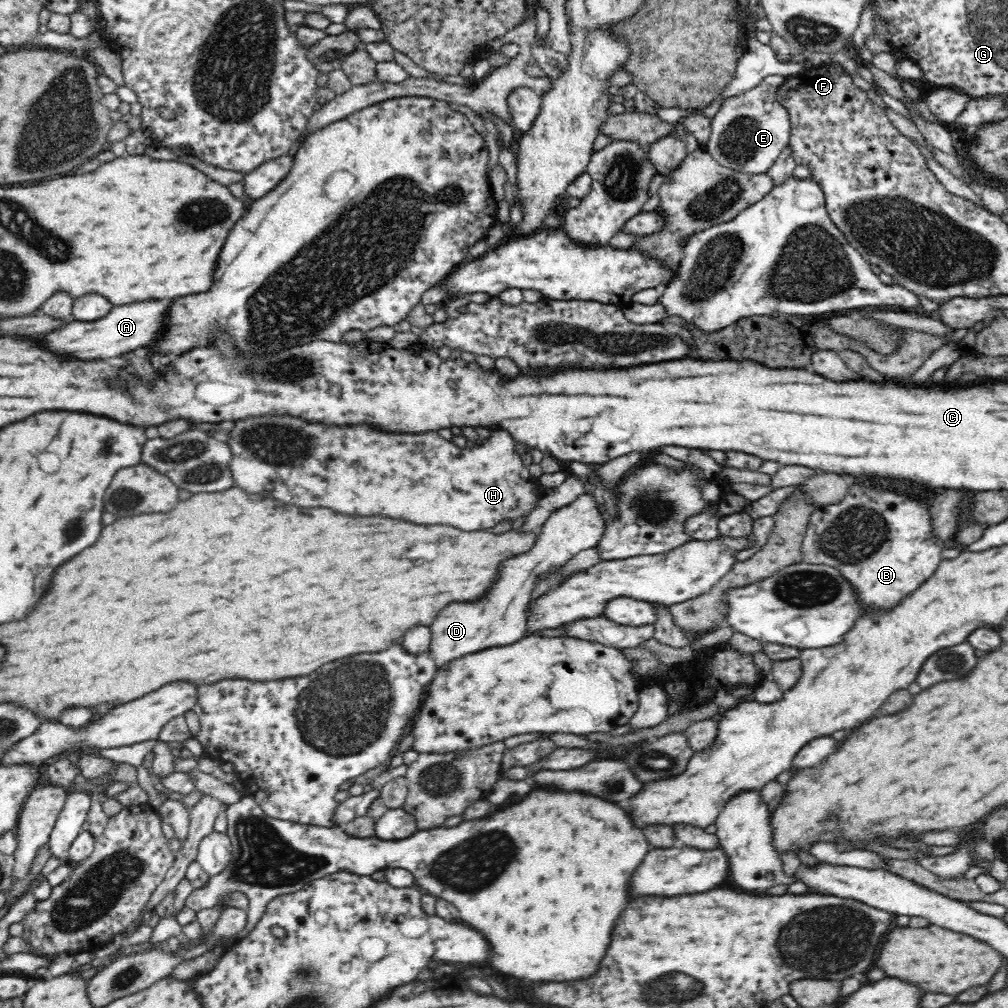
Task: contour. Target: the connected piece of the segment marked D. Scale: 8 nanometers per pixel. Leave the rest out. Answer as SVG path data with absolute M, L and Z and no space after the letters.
M585 491L570 504L558 508L542 526L542 532L536 538L536 544L520 556L504 560L500 566L500 578L492 588L486 592L484 598L476 602L456 602L448 604L436 620L432 622L432 644L430 652L438 668L448 664L450 660L462 658L470 652L480 652L492 646L506 646L518 642L526 636L526 606L530 594L538 584L538 576L550 572L552 568L564 566L572 556L582 550L597 548L604 538L608 521L601 513L602 504L599 504L593 491Z

